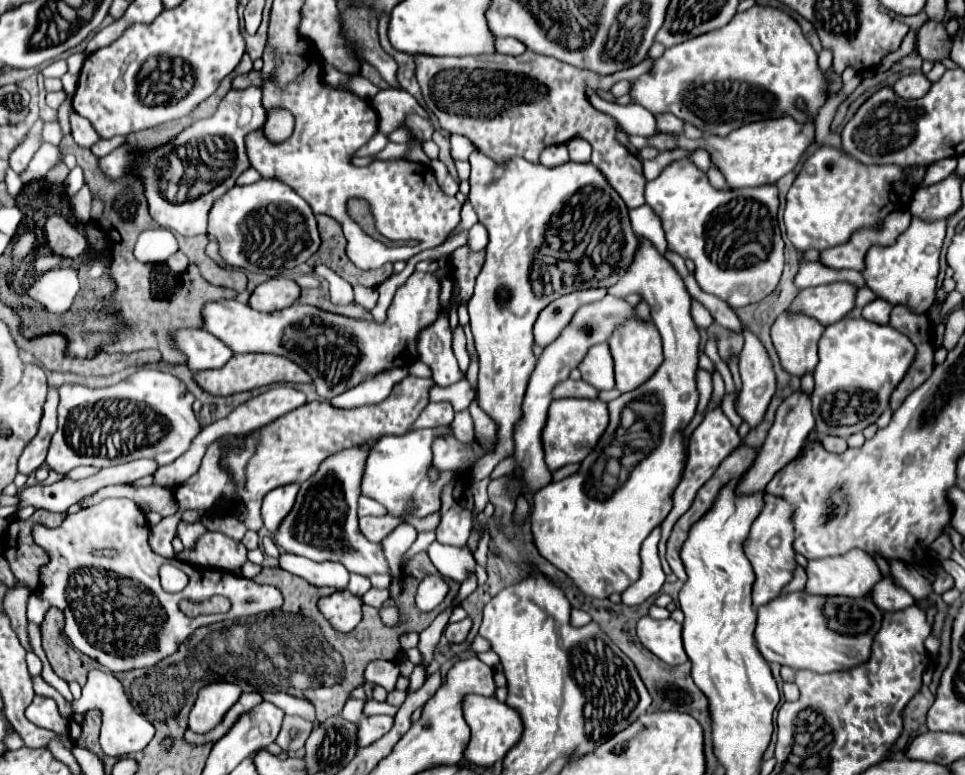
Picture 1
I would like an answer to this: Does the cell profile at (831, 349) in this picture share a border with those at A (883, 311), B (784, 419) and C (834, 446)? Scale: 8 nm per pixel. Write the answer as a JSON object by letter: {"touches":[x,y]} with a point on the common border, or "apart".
{"A":{"touches":[873,320]},"B":{"touches":[811,411]},"C":{"touches":[833,435]}}

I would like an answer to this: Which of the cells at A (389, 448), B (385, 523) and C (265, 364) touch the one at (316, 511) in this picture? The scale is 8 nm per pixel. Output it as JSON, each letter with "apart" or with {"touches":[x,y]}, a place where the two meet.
{"A":{"touches":[364,467]},"B":{"touches":[363,534]},"C":"apart"}

